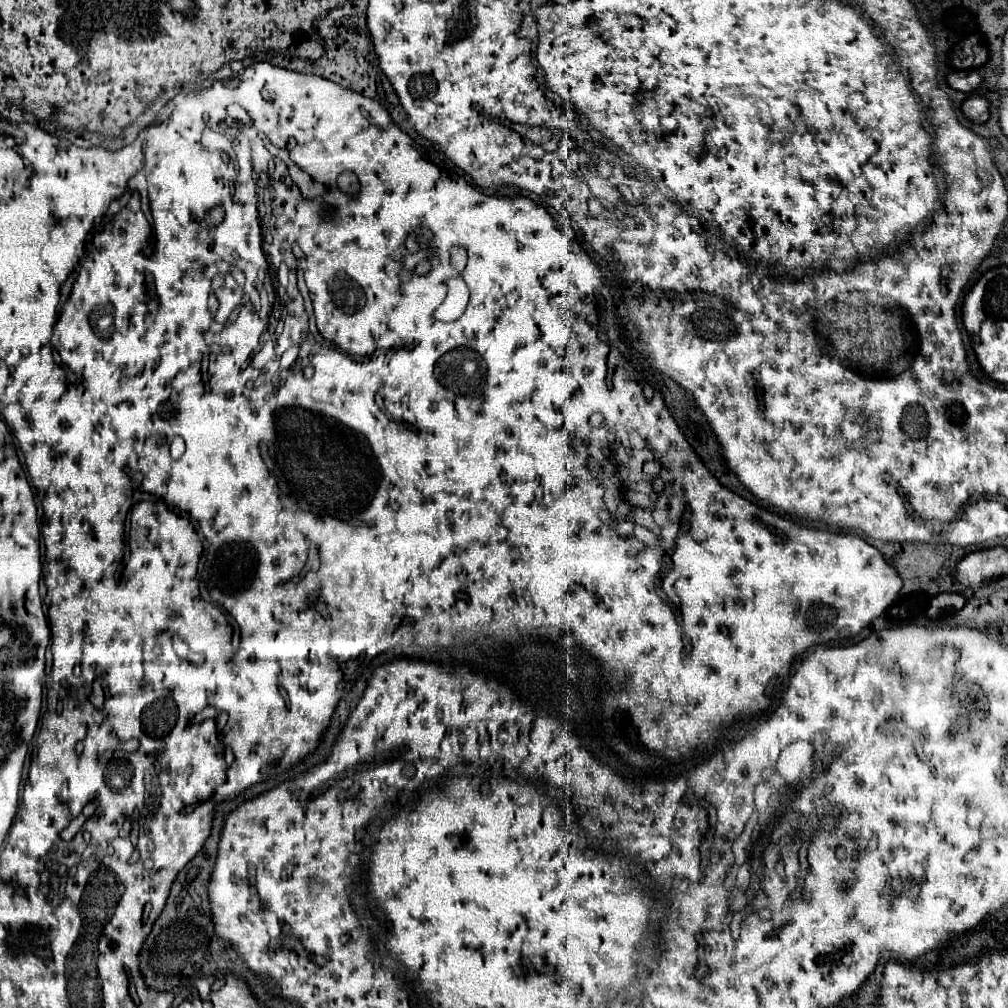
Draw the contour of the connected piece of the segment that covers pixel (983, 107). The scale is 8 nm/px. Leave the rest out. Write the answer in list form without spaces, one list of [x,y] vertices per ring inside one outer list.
[[[980,95],[968,97],[962,103],[962,111],[966,113],[968,119],[972,119],[976,123],[986,123],[990,119],[990,103],[986,97],[980,97]]]

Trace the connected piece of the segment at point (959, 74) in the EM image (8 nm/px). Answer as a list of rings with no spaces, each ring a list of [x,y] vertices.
[[[956,71],[956,73],[948,75],[948,85],[958,91],[964,91],[964,93],[976,91],[982,81],[984,81],[984,77],[978,71]]]

